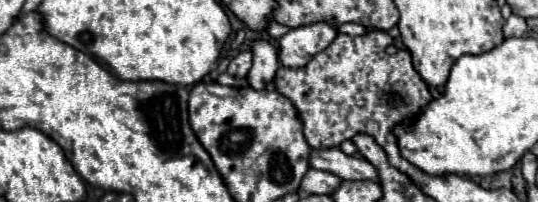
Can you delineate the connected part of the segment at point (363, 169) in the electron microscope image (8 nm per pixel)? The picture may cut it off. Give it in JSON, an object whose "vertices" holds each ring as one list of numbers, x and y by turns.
{"vertices":[[332,147,330,151,314,151,310,153,310,165,314,169,336,173,342,179,348,181,374,181,380,183,376,167,362,159,362,157,350,157,344,155,338,147]]}

